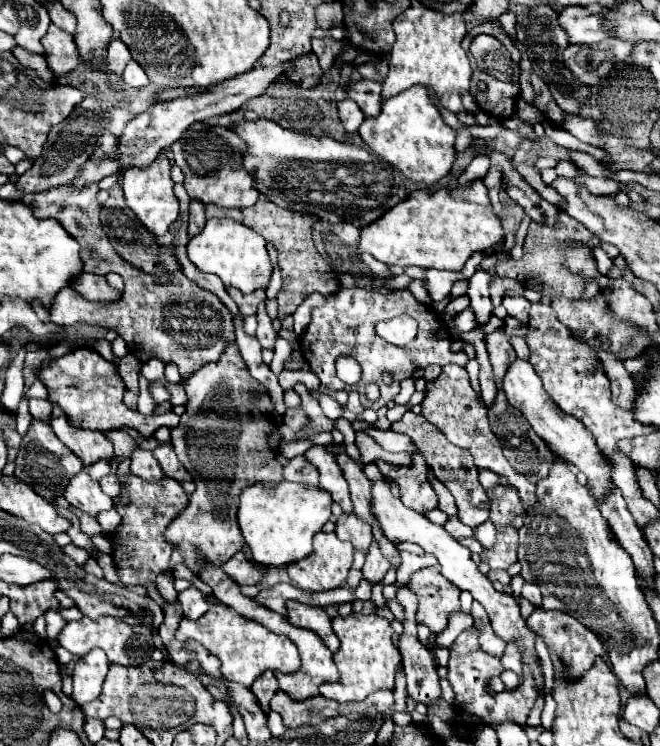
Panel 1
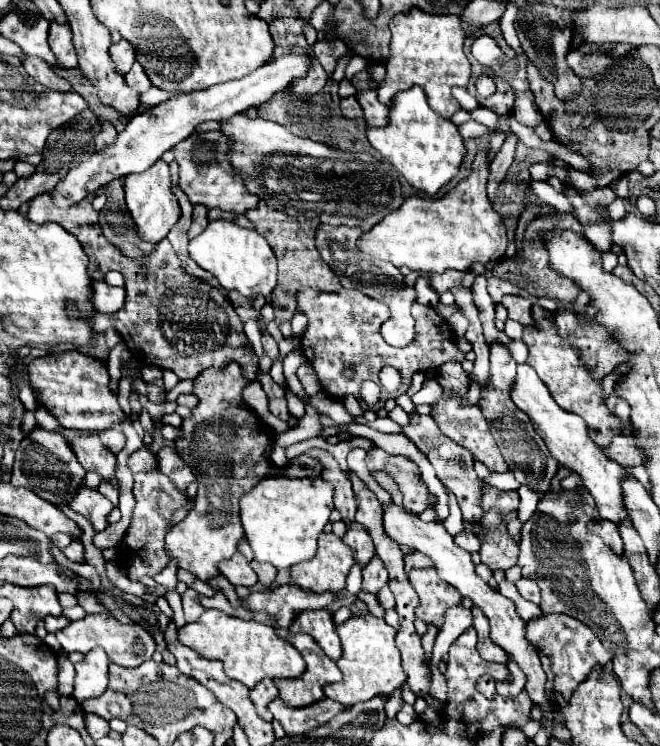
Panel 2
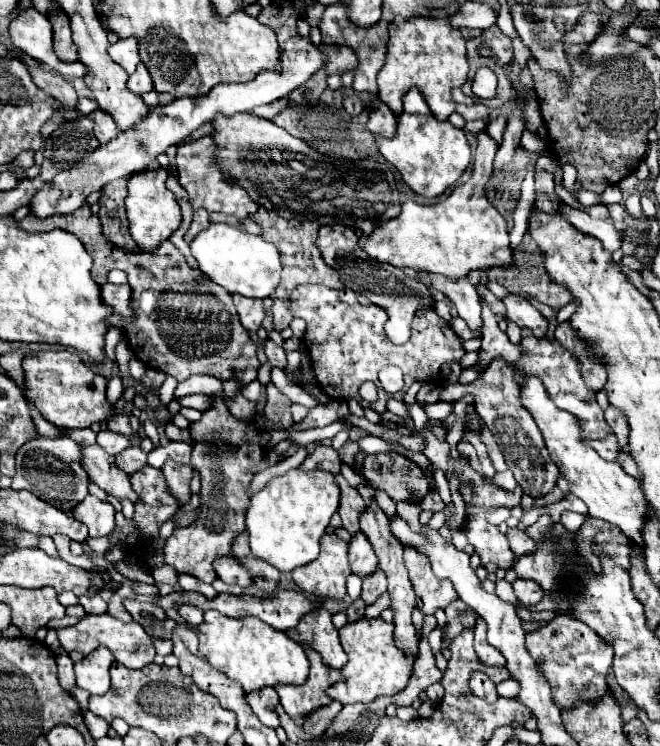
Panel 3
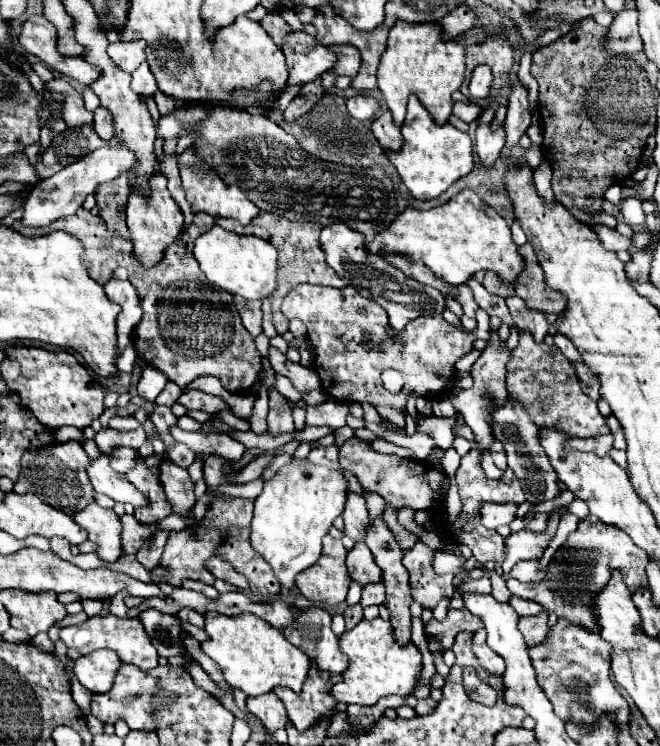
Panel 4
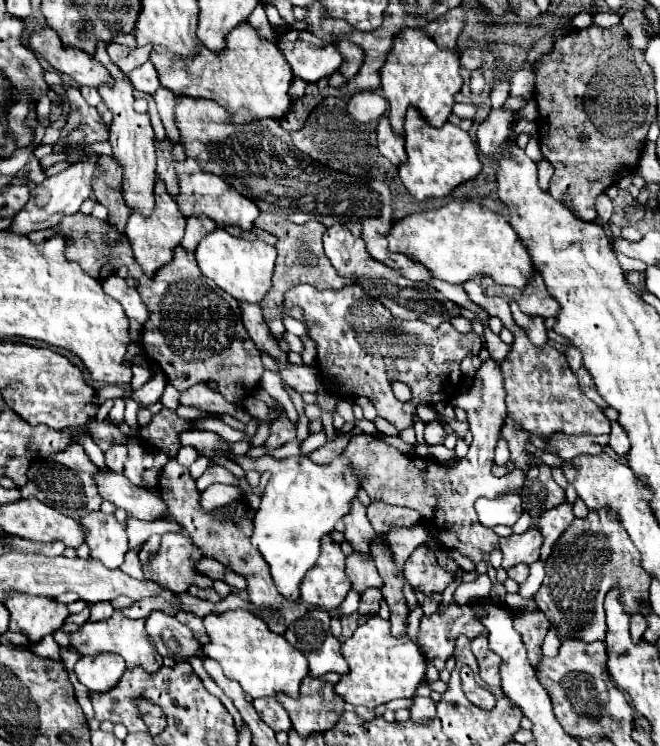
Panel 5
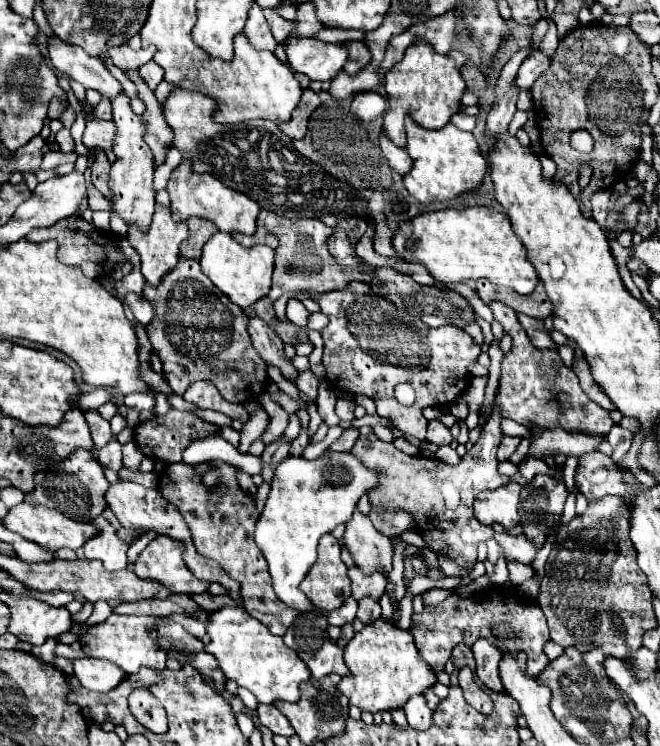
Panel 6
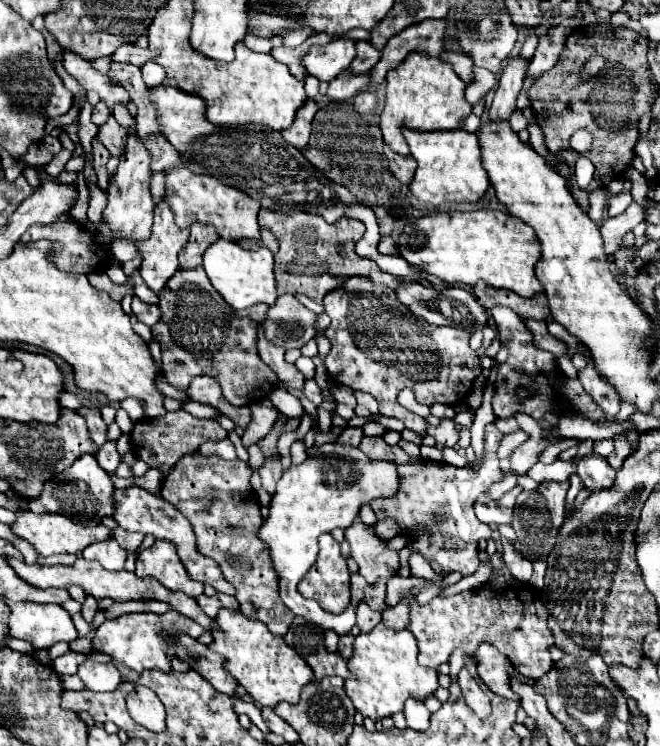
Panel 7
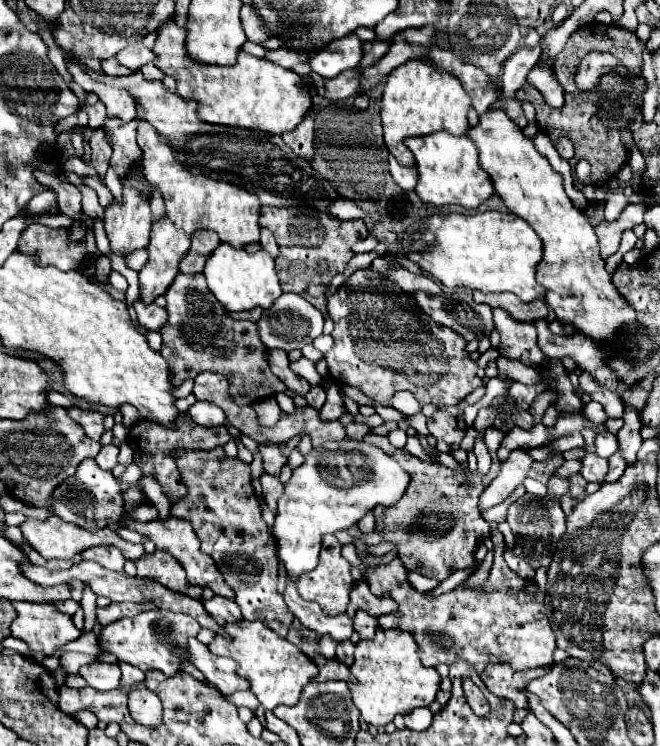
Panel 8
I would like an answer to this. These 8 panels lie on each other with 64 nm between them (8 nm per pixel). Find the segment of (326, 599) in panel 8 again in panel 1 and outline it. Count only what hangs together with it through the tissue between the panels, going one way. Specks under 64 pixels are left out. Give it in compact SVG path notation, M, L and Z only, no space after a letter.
M318 532L314 536L314 552L290 564L288 576L296 588L306 592L340 588L352 566L352 554L352 544L338 540L336 534Z

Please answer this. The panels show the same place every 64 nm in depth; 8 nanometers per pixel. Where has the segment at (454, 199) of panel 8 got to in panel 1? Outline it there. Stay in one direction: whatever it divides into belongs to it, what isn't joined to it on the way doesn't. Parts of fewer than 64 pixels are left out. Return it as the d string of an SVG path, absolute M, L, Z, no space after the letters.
M412 86L396 96L384 98L380 114L366 118L358 128L358 136L378 158L392 164L412 182L424 182L426 186L432 186L446 176L456 156L456 132L444 124L424 86Z

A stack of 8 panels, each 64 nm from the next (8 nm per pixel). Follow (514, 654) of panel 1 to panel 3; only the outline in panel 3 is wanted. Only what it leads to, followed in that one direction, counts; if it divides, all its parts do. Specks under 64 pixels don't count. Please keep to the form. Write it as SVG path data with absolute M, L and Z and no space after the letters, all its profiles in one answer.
M509 678L496 686L497 693L503 698L514 698L520 690L519 684L512 678Z

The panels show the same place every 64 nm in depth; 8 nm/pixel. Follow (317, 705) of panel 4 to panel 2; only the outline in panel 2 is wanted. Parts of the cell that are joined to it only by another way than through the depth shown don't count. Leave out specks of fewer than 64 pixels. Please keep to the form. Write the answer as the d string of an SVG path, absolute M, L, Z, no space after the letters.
M274 624L274 628L276 632L280 632L280 636L284 636L286 640L292 640L292 644L304 656L304 662L306 662L304 676L298 676L296 680L274 680L274 684L280 690L280 698L288 706L308 706L324 698L322 686L342 680L342 674L336 662L324 656L324 650L312 640L312 636L290 634L288 628L280 628L278 624Z

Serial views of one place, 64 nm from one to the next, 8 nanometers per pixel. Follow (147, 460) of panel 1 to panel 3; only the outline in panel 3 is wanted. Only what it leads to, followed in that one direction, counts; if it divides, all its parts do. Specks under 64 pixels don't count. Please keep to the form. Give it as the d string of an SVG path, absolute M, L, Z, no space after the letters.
M126 448L120 454L116 454L116 466L126 474L134 474L140 472L140 468L144 468L146 456L148 454L142 448Z

